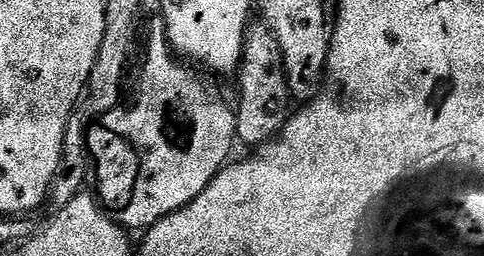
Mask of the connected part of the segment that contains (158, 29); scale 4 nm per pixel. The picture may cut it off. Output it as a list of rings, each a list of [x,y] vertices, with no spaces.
[[[157,19],[149,29],[145,62],[141,65],[141,78],[137,81],[133,102],[111,110],[90,128],[89,156],[95,170],[95,181],[97,177],[95,196],[102,209],[126,230],[144,231],[159,219],[187,208],[234,156],[233,145],[238,144],[234,106],[221,98],[220,91],[211,82],[204,81],[188,68],[192,69],[182,63],[169,46],[164,20]]]

